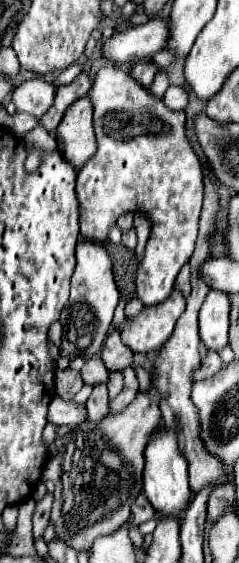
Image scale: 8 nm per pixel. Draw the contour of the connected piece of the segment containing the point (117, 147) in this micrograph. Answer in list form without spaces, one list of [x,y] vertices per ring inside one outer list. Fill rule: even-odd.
[[[102,67],[88,93],[94,107],[94,129],[98,139],[98,151],[78,171],[76,195],[80,201],[80,233],[88,239],[106,241],[110,225],[124,213],[142,211],[152,219],[150,239],[144,249],[142,263],[138,265],[138,299],[144,305],[162,303],[174,289],[174,279],[182,265],[186,265],[194,253],[198,237],[198,217],[204,197],[202,163],[186,139],[186,115],[182,111],[170,111],[162,99],[152,97],[130,73],[118,67]]]

